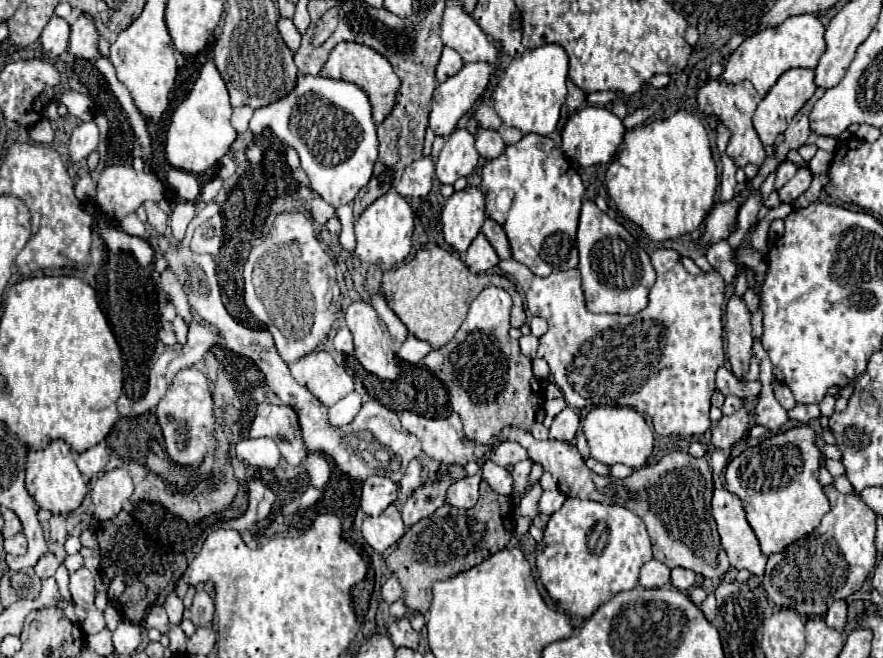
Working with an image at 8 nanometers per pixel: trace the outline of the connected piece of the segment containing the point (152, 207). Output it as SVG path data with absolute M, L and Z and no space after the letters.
M145 201L143 207L147 211L147 223L157 231L159 239L163 239L163 231L165 231L165 225L167 225L167 213L161 211L155 201Z

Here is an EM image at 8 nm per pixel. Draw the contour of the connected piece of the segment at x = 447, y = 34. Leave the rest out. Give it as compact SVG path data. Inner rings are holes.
M447 1L441 19L441 39L443 45L459 51L465 63L489 61L499 65L499 51L481 31L477 21L463 9L457 1Z

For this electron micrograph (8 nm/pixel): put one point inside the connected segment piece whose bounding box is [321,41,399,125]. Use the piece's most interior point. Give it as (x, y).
(355, 63)

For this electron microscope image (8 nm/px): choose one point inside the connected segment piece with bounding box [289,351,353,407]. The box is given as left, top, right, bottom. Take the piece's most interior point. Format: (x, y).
(318, 372)

